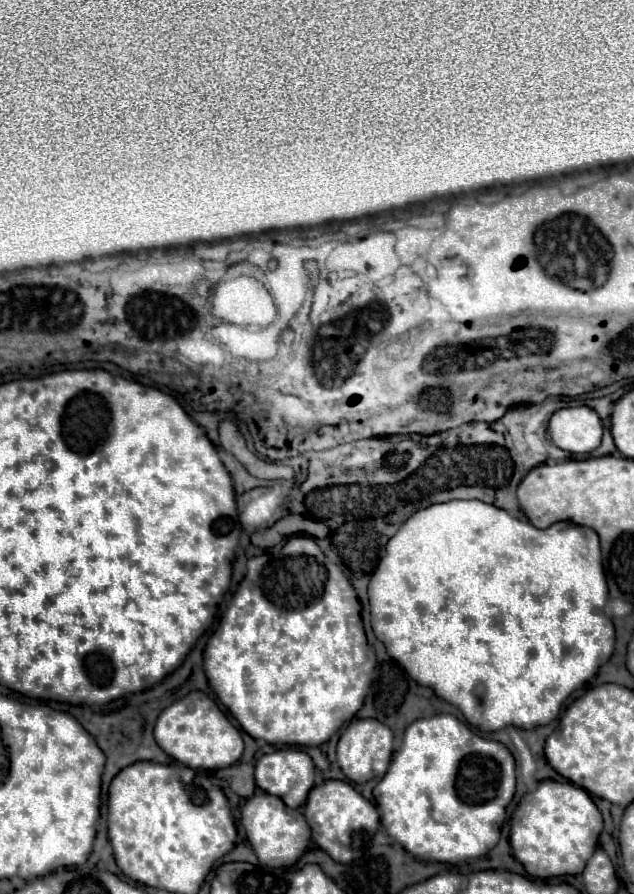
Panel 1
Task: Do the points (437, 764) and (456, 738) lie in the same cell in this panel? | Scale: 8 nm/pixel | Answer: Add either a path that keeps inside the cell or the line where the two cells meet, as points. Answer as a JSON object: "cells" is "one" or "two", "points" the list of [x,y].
{"cells":"one","points":[[443,750]]}

